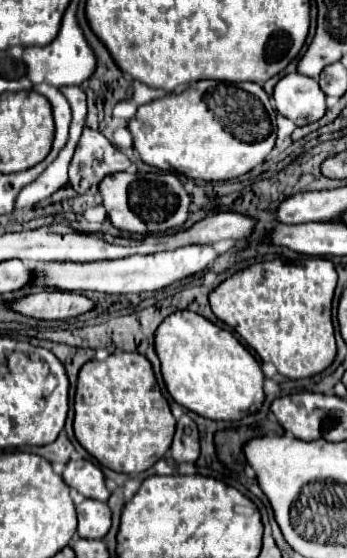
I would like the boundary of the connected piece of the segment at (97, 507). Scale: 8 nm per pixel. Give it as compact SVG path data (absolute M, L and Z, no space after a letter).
M84 499L76 507L78 517L78 535L84 539L102 539L110 525L112 525L112 513L106 503Z

